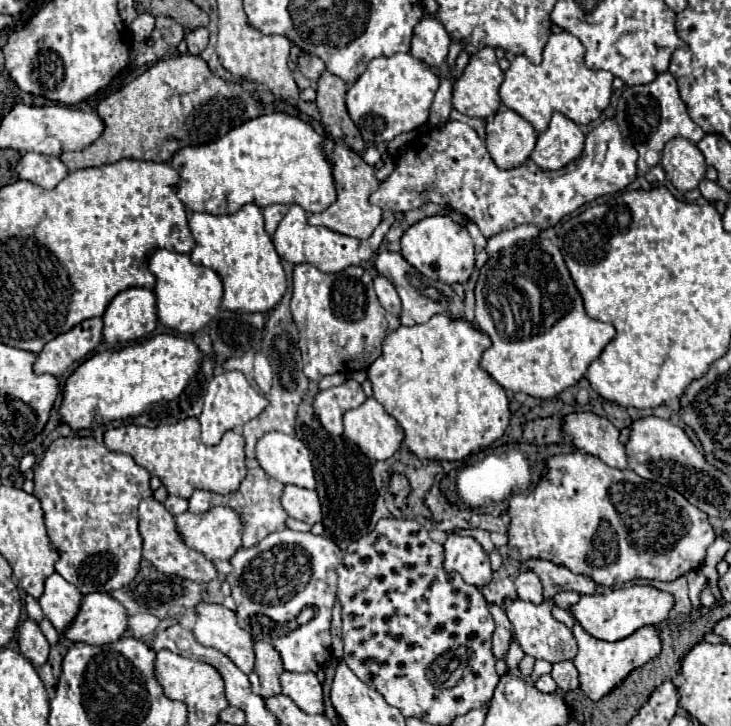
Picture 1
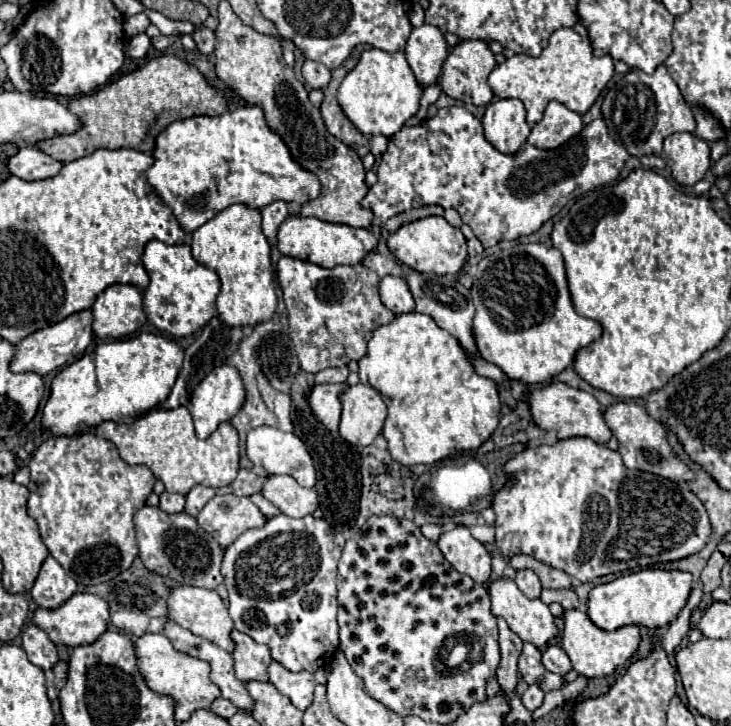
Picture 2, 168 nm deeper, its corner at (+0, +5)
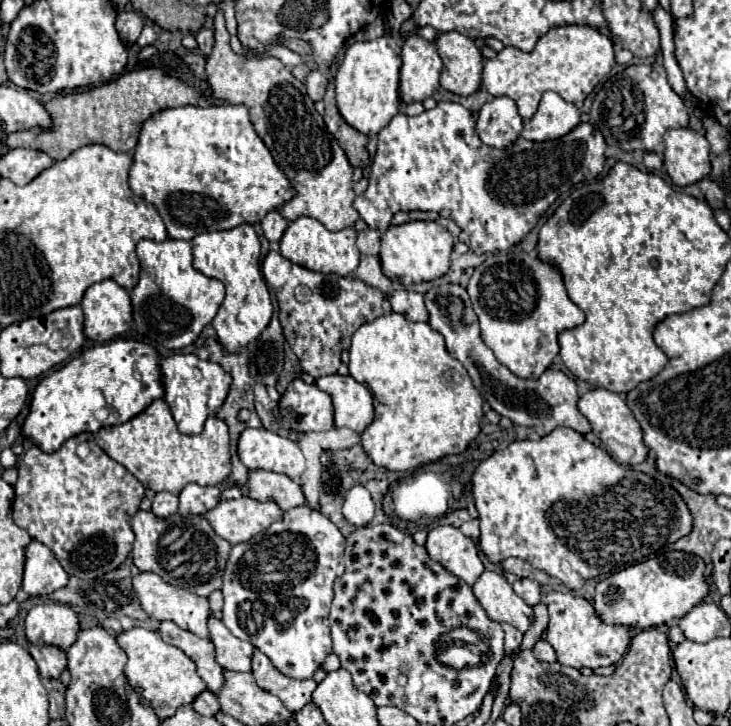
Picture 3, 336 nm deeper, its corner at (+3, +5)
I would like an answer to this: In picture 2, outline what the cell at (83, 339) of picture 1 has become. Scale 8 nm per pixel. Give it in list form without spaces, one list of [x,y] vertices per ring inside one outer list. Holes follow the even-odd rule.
[[[79,311],[69,315],[67,319],[63,319],[61,323],[55,323],[51,327],[45,327],[37,333],[31,333],[29,337],[25,337],[15,349],[15,357],[11,361],[11,371],[13,373],[23,373],[23,371],[33,371],[39,375],[47,375],[63,365],[73,363],[75,359],[79,359],[83,355],[83,351],[87,349],[87,345],[93,341],[93,313],[87,311]]]

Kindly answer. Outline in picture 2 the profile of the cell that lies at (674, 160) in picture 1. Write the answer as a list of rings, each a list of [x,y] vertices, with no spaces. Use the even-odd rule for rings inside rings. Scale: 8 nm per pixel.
[[[673,133],[663,143],[663,159],[679,185],[695,185],[711,167],[709,143],[693,133]]]

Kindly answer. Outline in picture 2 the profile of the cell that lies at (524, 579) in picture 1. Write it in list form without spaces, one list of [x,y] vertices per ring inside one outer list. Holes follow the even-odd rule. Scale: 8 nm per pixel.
[[[521,569],[521,571],[517,571],[515,583],[517,583],[517,587],[523,591],[523,595],[529,597],[529,599],[537,599],[537,597],[541,595],[539,577],[537,577],[531,569]]]

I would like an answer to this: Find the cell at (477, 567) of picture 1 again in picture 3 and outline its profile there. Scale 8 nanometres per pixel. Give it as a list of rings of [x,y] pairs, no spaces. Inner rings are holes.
[[[444,525],[430,529],[426,551],[432,561],[440,563],[450,575],[466,581],[468,585],[472,585],[484,571],[474,541],[456,527]]]

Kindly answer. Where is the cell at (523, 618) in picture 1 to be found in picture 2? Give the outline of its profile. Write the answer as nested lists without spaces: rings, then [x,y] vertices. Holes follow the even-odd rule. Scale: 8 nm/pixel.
[[[497,579],[489,587],[491,595],[491,611],[493,615],[499,615],[507,621],[509,629],[521,637],[521,641],[533,643],[537,649],[543,649],[549,645],[551,639],[559,637],[559,629],[555,625],[555,619],[549,611],[549,605],[545,605],[541,599],[527,599],[513,579]]]

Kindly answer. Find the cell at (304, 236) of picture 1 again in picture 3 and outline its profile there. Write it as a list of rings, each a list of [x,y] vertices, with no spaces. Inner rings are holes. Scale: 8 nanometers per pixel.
[[[298,217],[288,225],[280,241],[280,253],[296,265],[302,265],[318,273],[336,273],[338,277],[348,277],[358,267],[358,247],[356,229],[346,227],[342,231],[328,231],[320,221],[312,217]]]

